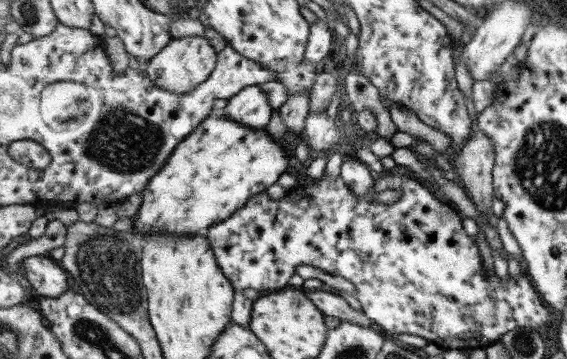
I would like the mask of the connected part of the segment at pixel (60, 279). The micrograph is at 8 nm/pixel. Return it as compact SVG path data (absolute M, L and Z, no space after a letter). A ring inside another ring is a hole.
M32 256L26 258L22 262L22 268L24 277L36 290L38 298L57 298L63 296L67 291L69 291L69 285L67 285L67 271L59 262L54 261L50 257Z

